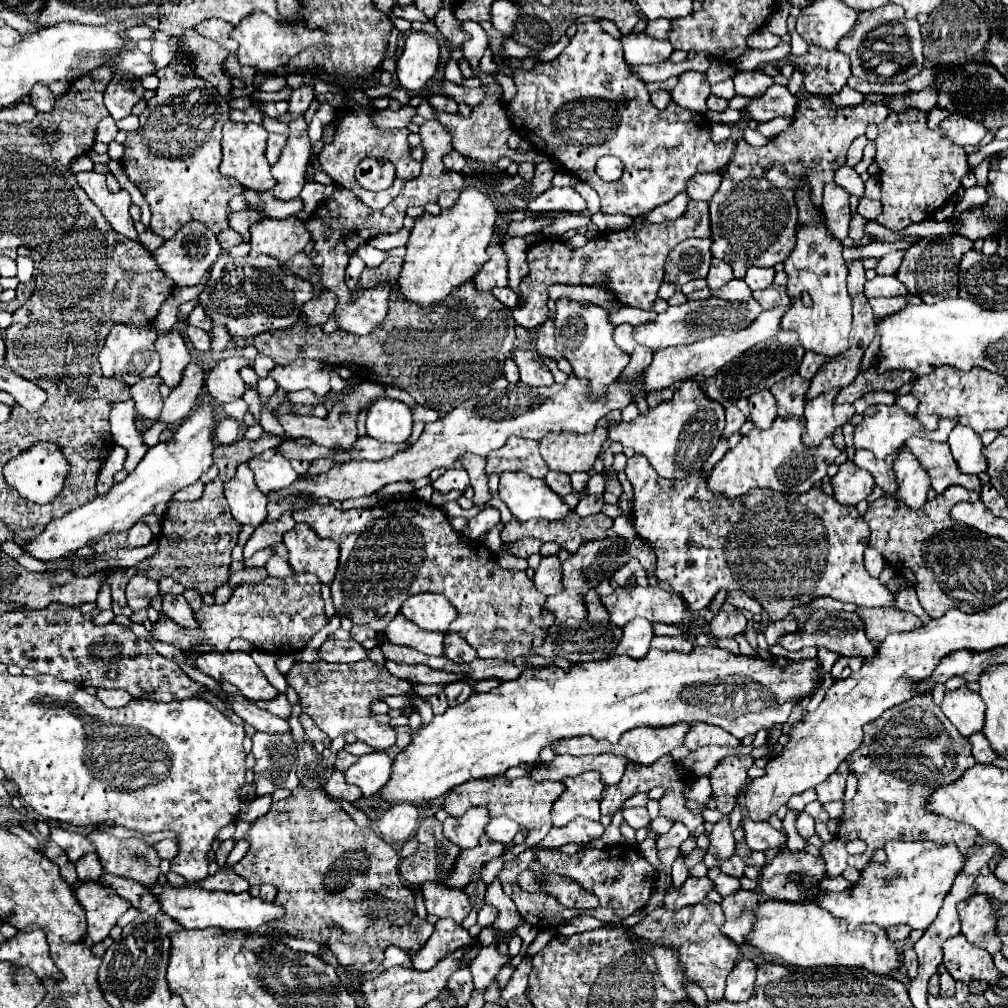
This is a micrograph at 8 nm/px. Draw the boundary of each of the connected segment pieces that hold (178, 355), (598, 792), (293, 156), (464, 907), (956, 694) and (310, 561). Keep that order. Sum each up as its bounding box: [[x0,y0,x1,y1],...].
[[156,330,190,386],[552,772,604,826],[272,116,312,200],[420,882,472,924],[942,686,984,738],[284,524,340,584]]

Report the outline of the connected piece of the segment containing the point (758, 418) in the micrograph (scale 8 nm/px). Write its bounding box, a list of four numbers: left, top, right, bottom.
[750,390,776,428]

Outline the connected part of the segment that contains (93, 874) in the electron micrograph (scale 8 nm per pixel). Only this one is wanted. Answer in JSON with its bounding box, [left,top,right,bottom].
[76,852,102,882]

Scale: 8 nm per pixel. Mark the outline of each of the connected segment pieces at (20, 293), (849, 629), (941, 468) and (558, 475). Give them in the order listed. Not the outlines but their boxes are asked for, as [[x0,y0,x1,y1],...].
[[4,282,34,312],[778,610,874,656],[904,438,982,494],[546,472,572,496]]

